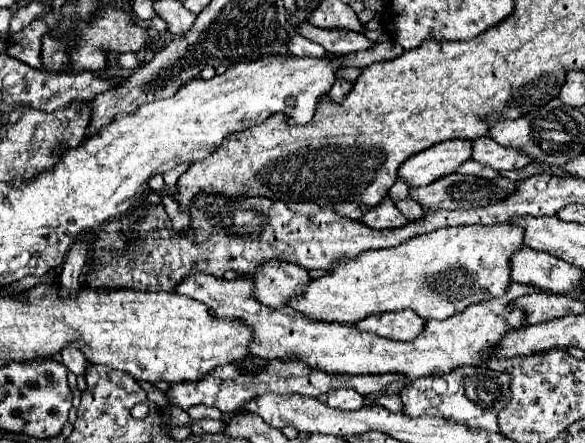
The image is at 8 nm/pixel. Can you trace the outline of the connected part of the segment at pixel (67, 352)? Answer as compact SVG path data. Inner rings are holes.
M68 343L68 345L62 349L60 357L62 357L62 363L68 367L68 371L72 371L74 375L84 375L84 373L86 373L86 363L88 363L88 361L86 361L84 353L80 351L78 343Z

